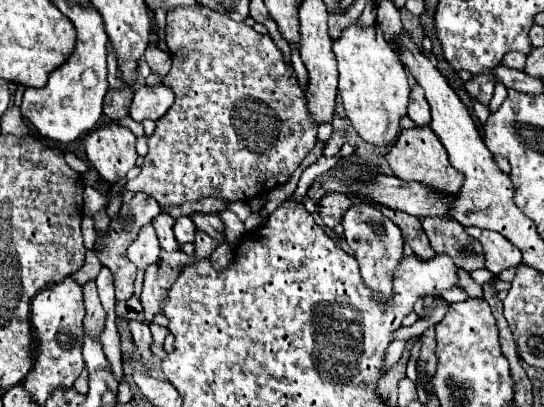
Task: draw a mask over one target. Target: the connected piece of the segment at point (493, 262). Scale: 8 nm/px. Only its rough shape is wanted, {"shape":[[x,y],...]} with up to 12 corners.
{"shape":[[467,227],[494,275],[521,263],[521,251],[497,231]]}

